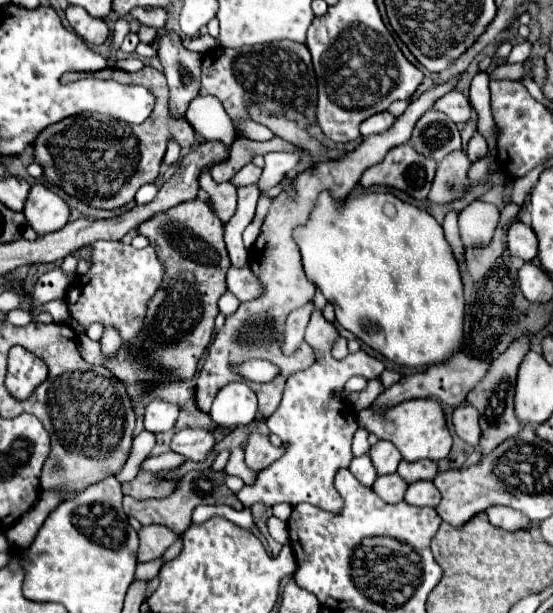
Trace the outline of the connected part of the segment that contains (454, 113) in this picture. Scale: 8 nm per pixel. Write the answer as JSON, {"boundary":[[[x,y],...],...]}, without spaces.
{"boundary":[[[456,90],[448,92],[446,96],[442,96],[434,104],[434,108],[440,110],[440,112],[444,112],[456,124],[466,124],[470,120],[470,114],[472,114],[472,106],[470,106],[468,98],[462,92],[456,92]]]}

